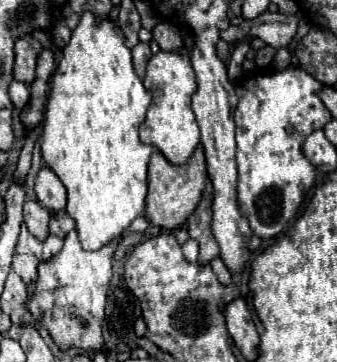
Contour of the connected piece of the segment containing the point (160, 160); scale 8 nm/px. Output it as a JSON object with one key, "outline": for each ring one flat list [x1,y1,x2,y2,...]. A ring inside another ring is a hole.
{"outline":[[201,144,195,148,189,162,183,166,173,166,159,150,155,150,149,162,149,194,147,194,147,208,145,208,147,220,167,230,183,226,185,220,191,216,191,212,197,208,205,182,207,182,207,168,205,168,205,154]]}

